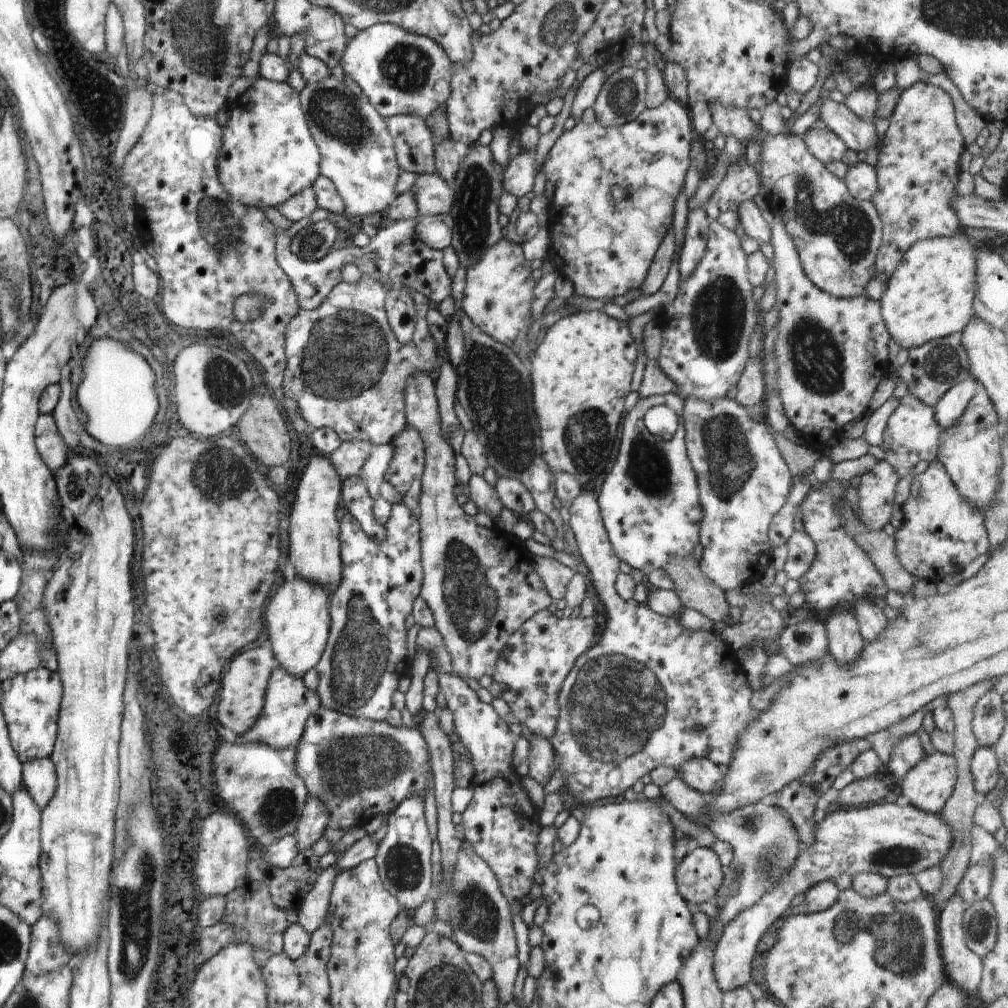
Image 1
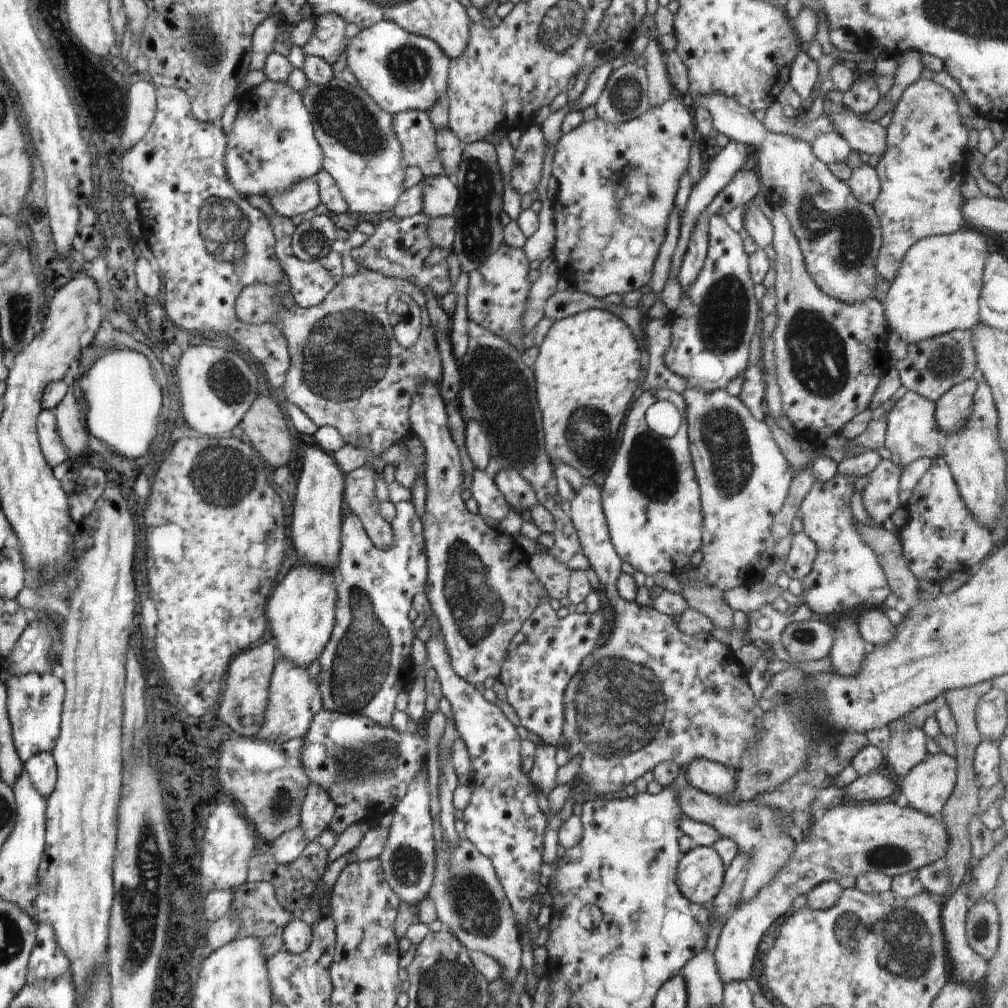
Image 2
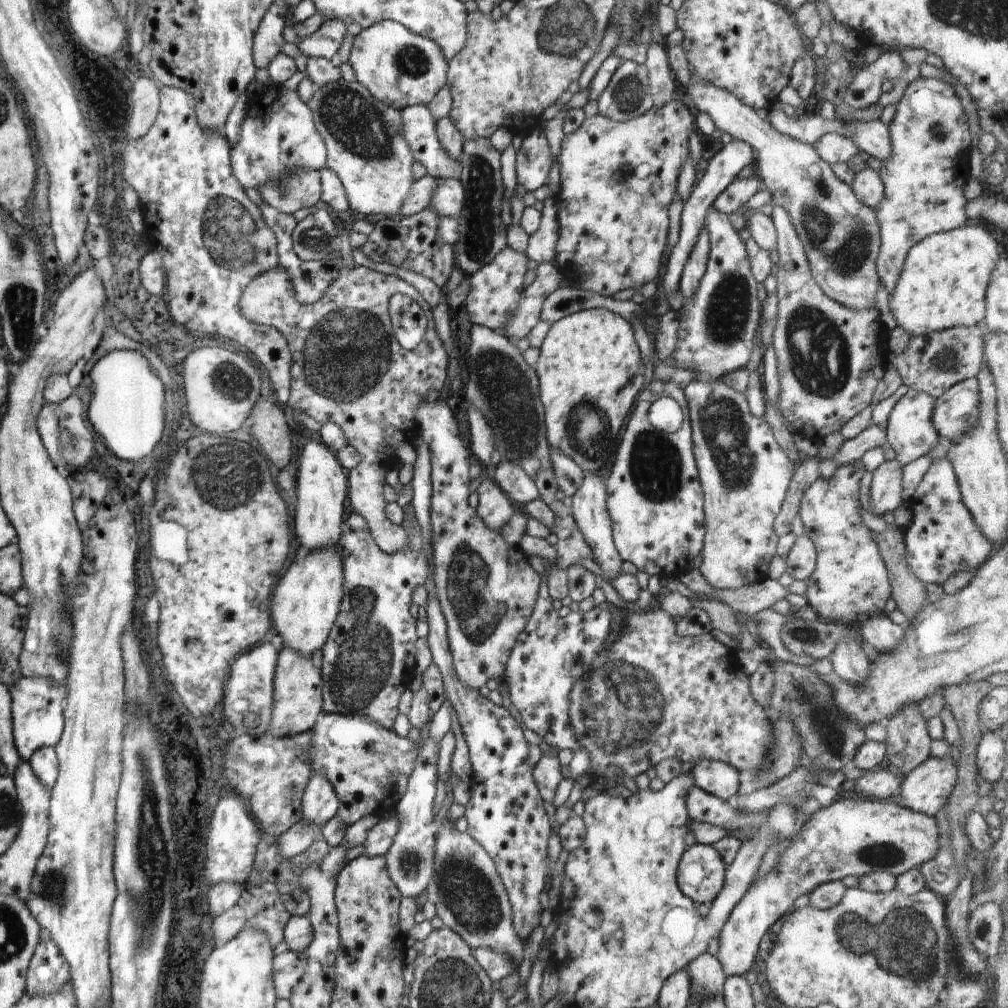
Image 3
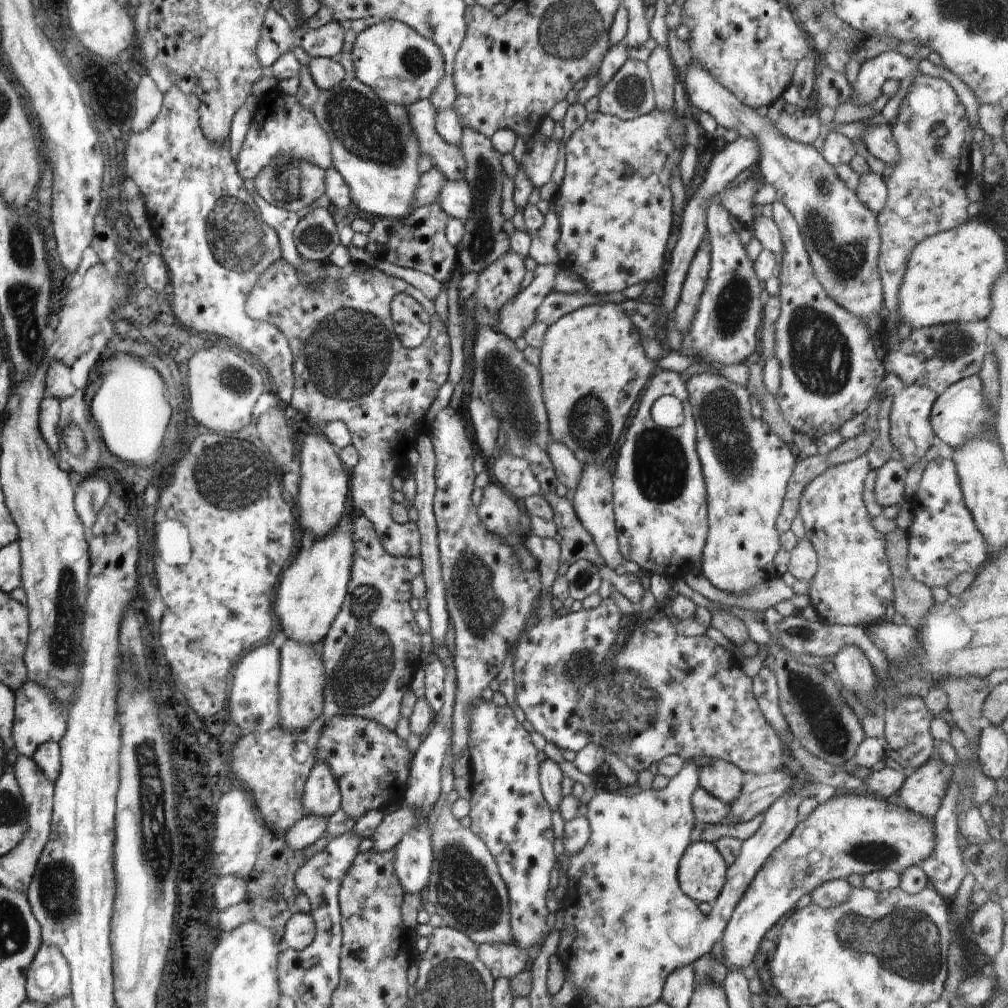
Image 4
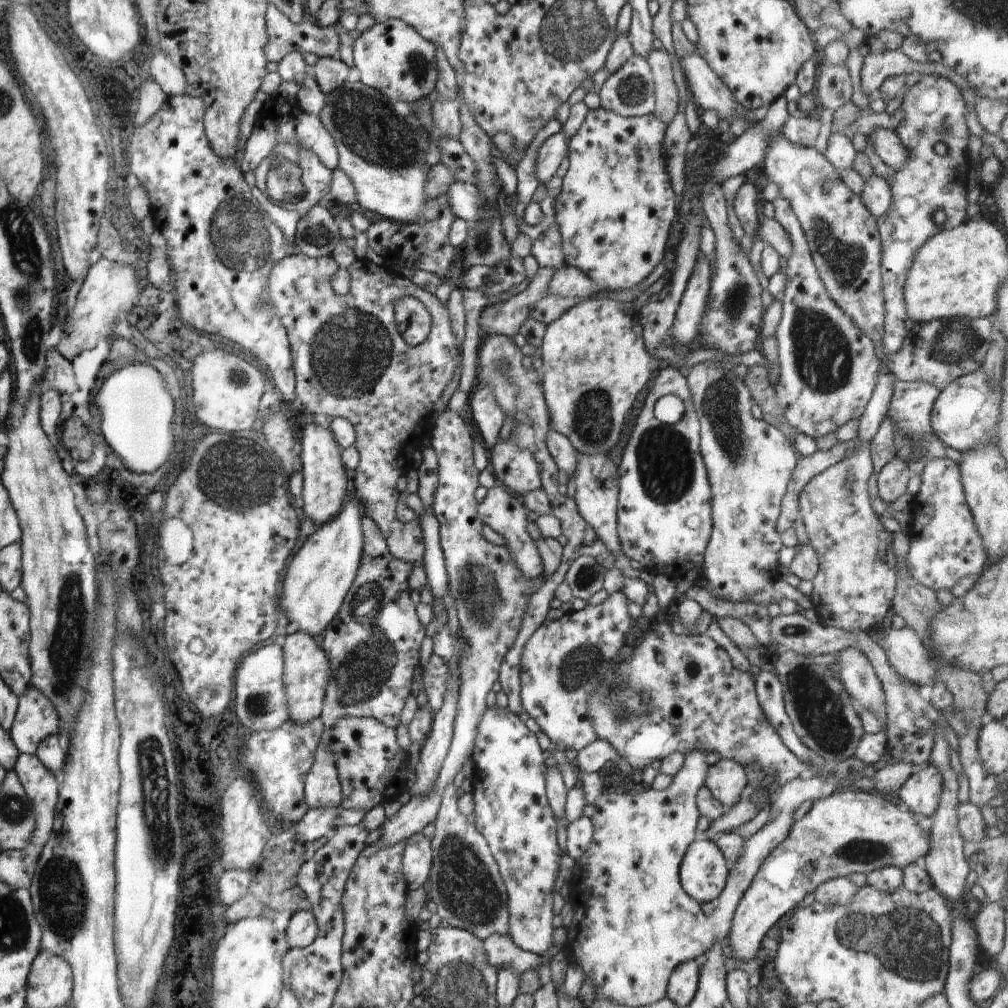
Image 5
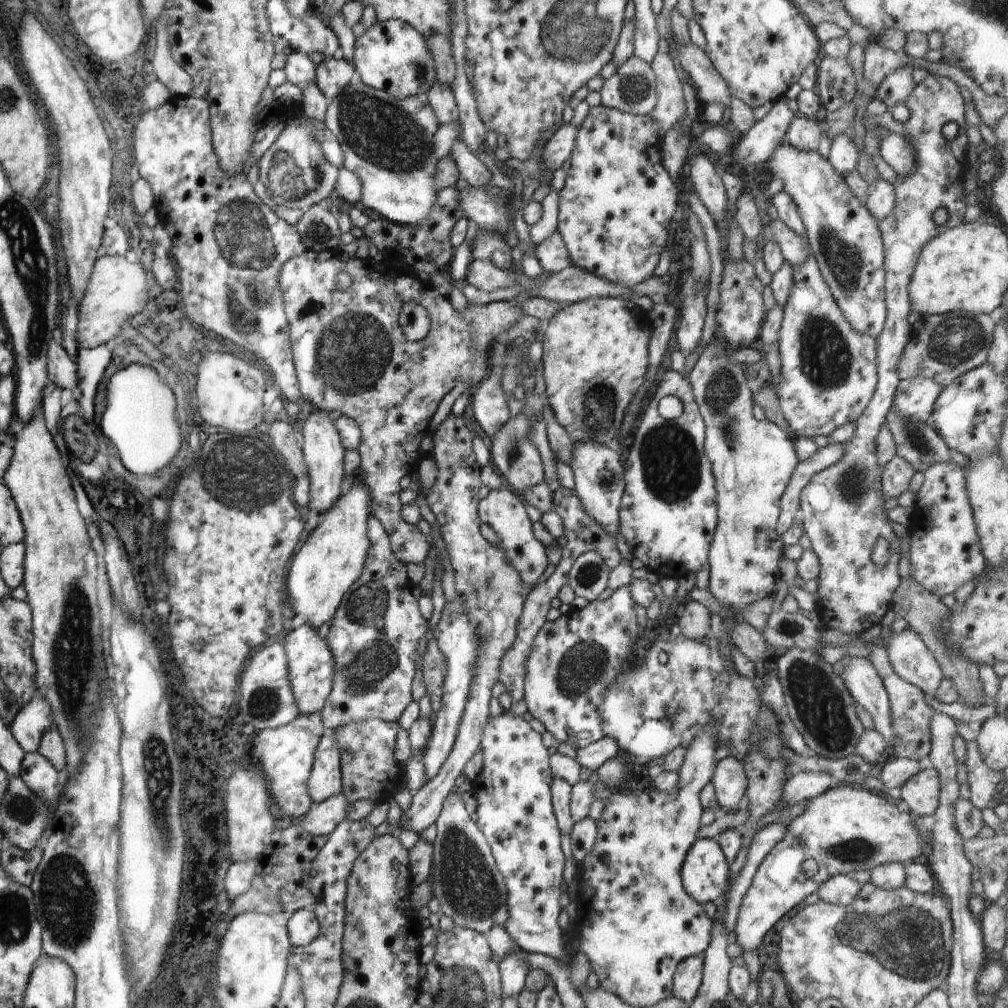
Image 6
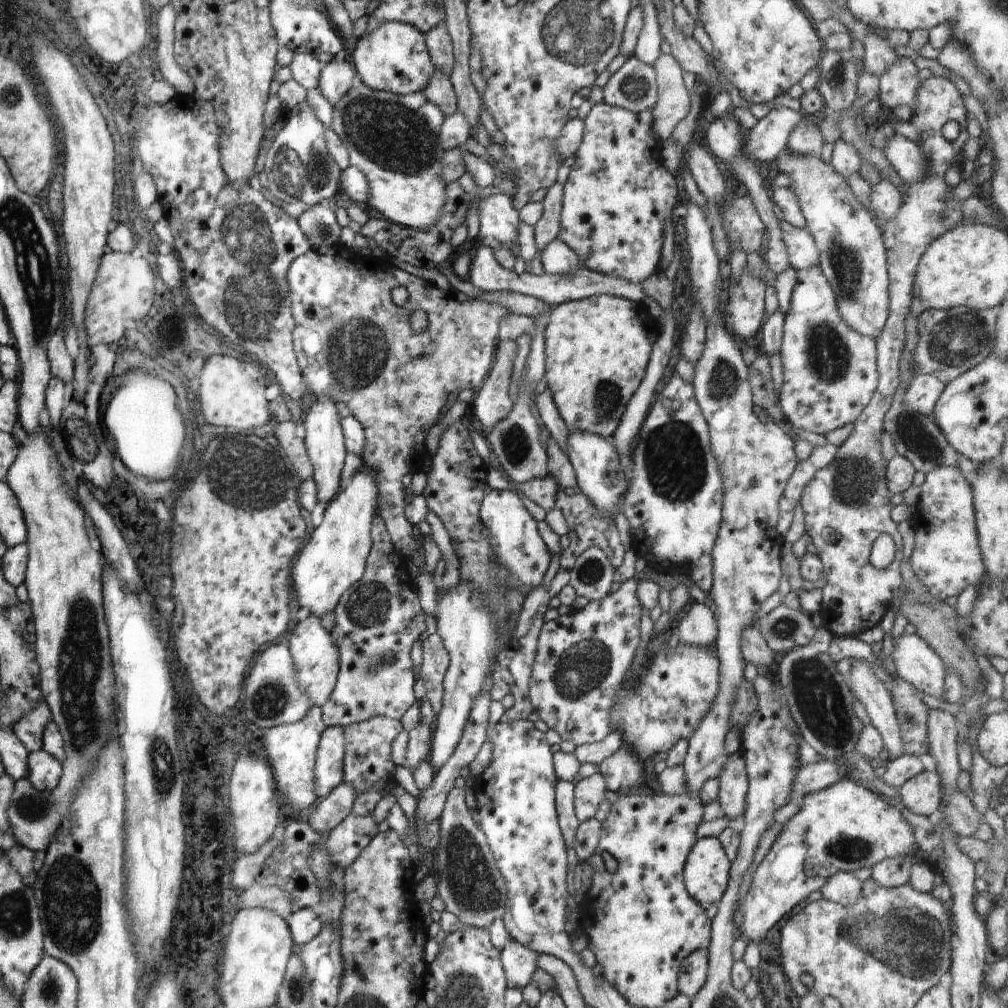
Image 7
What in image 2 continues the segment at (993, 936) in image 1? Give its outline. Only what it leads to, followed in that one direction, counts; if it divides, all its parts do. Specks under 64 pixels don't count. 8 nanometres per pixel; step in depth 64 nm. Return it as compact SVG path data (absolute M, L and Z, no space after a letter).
M992 900L974 902L967 912L965 929L968 944L988 960L999 943L999 914Z

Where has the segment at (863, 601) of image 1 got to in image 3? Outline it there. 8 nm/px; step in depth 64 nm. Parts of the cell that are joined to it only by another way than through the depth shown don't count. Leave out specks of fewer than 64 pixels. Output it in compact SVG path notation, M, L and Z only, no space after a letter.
M884 614L870 615L859 625L863 640L874 647L878 653L891 651L903 639L905 625L897 625Z

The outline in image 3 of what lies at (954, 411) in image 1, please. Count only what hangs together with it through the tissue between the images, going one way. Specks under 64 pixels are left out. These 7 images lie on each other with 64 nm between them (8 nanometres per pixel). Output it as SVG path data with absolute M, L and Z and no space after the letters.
M976 377L967 378L952 385L936 399L933 410L933 425L936 432L951 442L960 437L977 423L979 404L979 384Z

